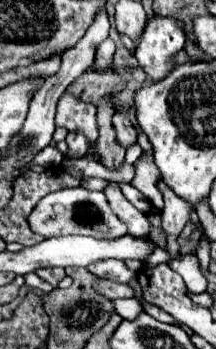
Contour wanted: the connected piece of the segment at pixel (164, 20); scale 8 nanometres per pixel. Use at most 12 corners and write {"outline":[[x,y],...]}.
{"outline":[[151,17],[135,57],[159,81],[185,45],[175,17]]}

